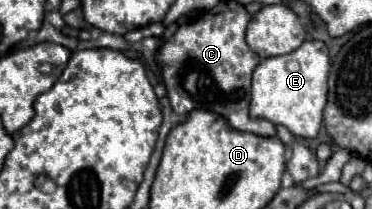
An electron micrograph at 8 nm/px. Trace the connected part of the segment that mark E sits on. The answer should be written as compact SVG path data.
M319 40L303 42L301 48L291 54L261 60L251 80L249 116L281 124L297 138L315 138L321 130L323 108L327 103L329 66L327 46Z

